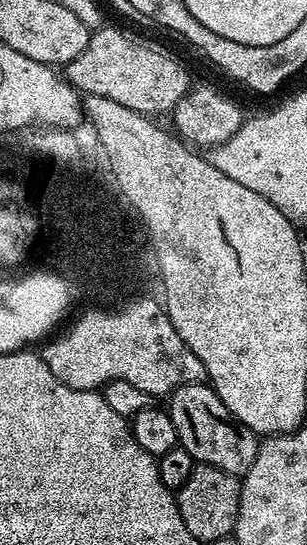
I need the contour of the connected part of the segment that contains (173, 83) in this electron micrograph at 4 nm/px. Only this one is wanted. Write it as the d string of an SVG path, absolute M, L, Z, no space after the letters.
M109 26L92 31L89 46L65 65L65 79L80 94L109 98L152 118L159 118L162 112L174 113L189 87L187 72L177 57Z

